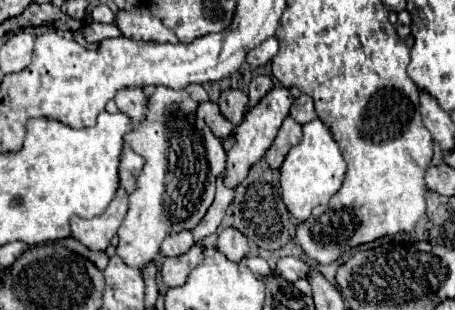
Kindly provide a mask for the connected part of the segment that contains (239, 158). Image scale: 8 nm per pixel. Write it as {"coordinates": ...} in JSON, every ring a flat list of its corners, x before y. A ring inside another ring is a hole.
{"coordinates":[[276,86,272,88,246,116,244,120,236,126,236,132,234,132,234,144,232,148,228,150,228,160,226,160,226,170,224,170,224,184,228,188,236,188,238,184,244,182,244,178,248,176,250,168,262,160,262,156,266,154,266,150,272,146,274,138,276,138,276,132,280,130,284,118,288,116,290,112,290,106,292,106,294,98,292,94,288,92,288,88,284,86]]}

